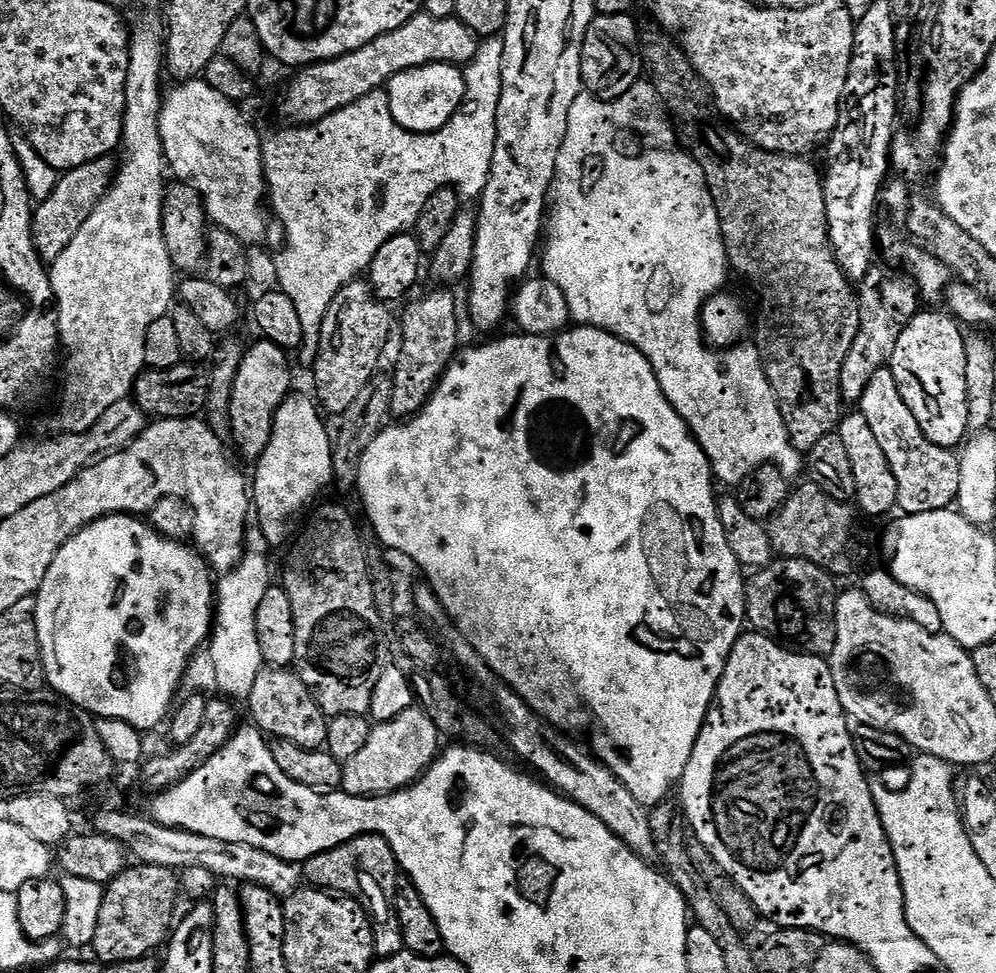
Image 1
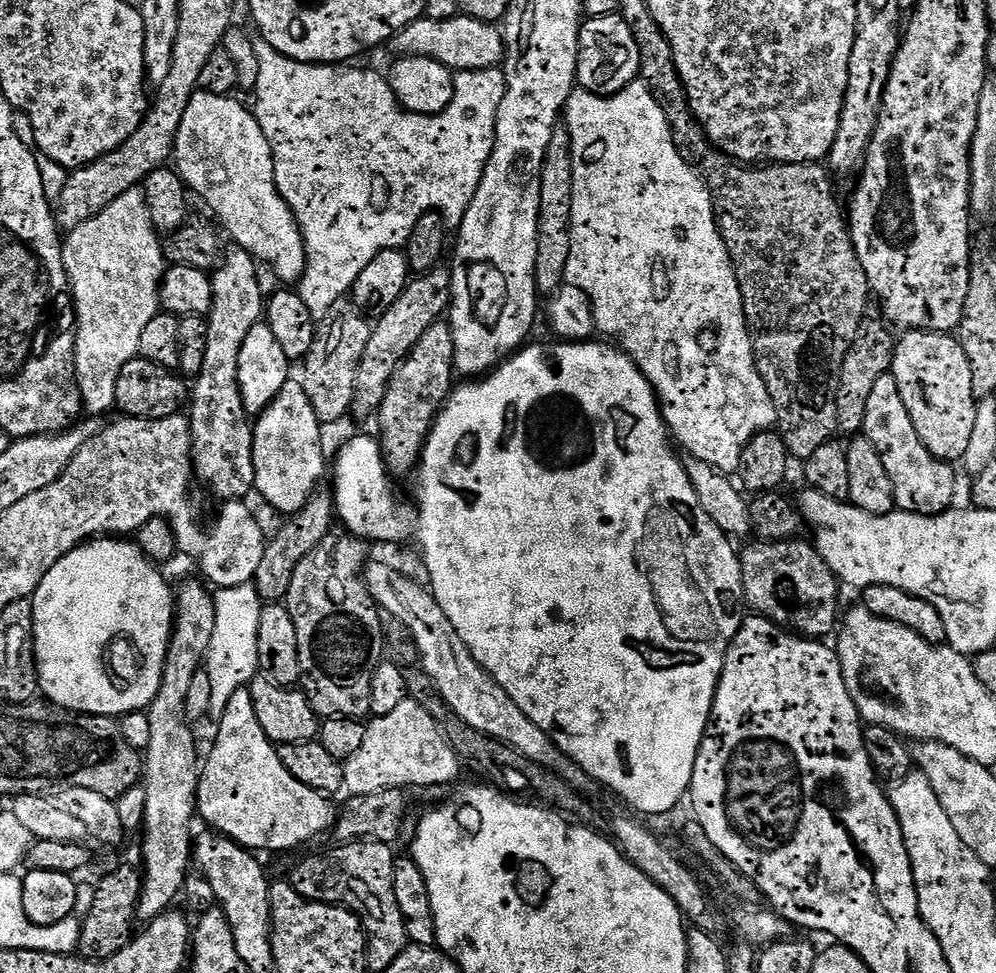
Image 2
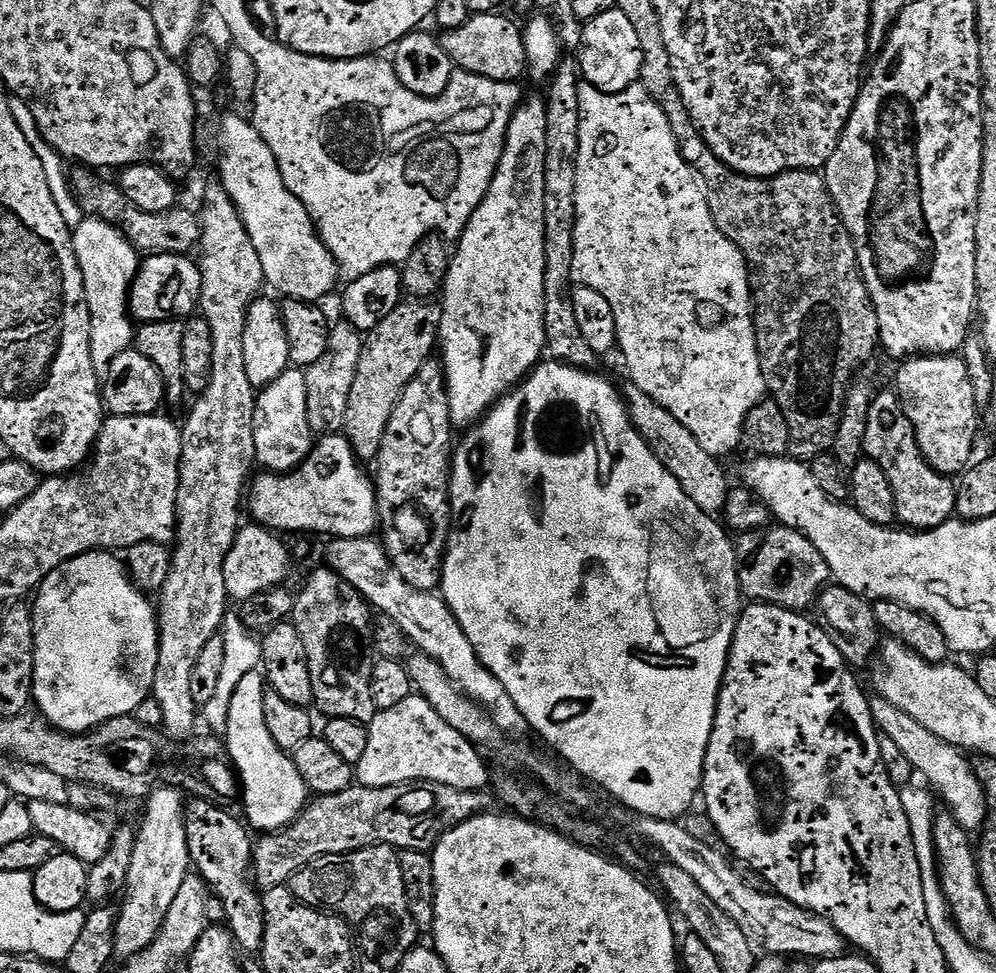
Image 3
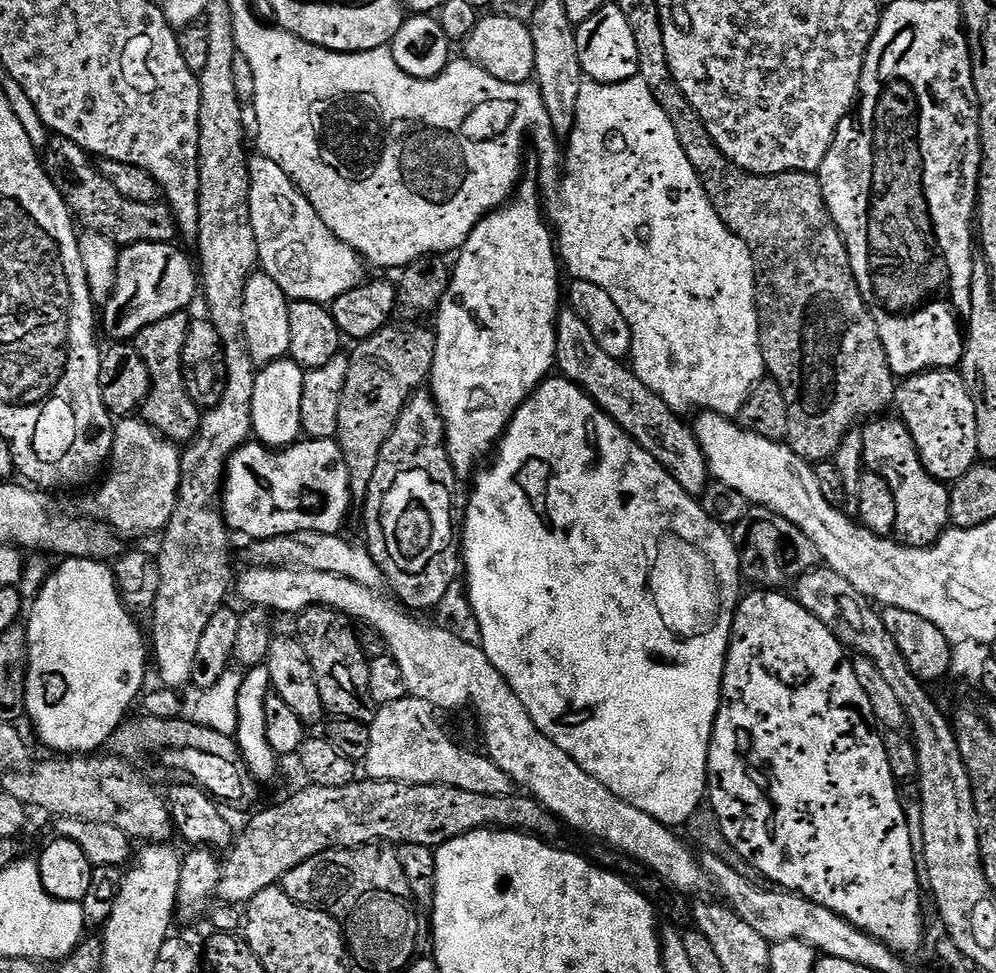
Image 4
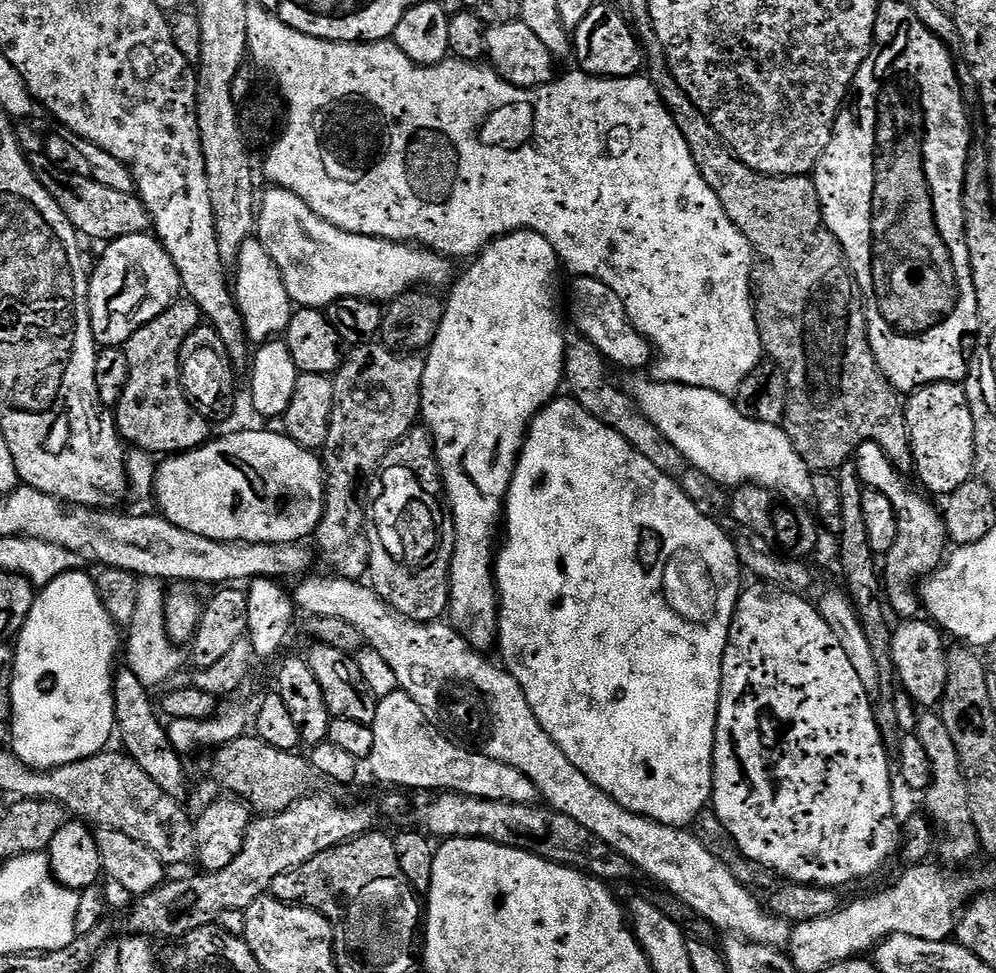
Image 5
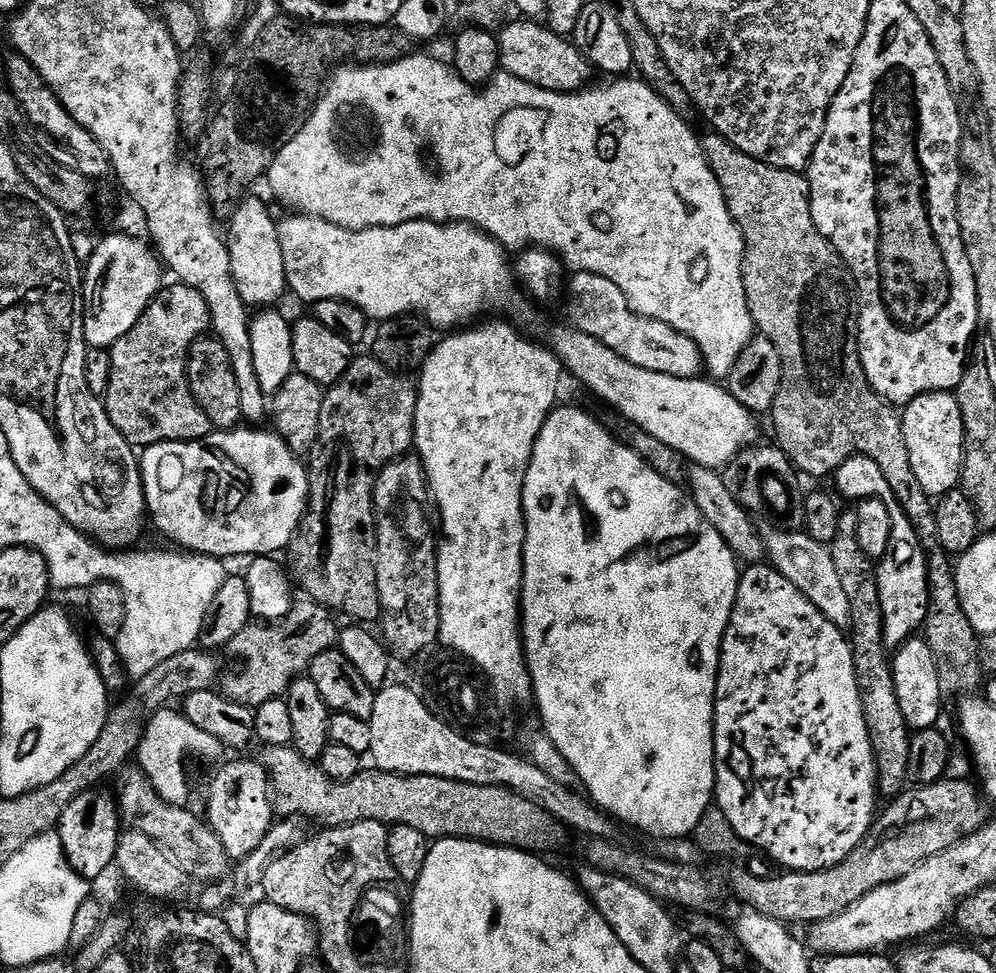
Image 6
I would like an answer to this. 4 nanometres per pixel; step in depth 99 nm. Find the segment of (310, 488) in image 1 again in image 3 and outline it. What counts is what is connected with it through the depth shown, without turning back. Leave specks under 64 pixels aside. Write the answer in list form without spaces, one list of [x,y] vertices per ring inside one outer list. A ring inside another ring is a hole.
[[[289,366],[274,382],[259,389],[254,410],[255,463],[261,469],[283,474],[297,468],[314,447],[314,434],[306,418],[306,378],[304,372]]]

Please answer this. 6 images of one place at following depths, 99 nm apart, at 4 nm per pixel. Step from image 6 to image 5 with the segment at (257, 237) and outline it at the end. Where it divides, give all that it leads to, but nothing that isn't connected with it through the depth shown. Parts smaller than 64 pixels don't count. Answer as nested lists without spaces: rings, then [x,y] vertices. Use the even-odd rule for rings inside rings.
[[[253,238],[244,243],[236,259],[234,271],[236,271],[236,280],[234,276],[236,305],[242,314],[242,322],[246,326],[249,341],[259,346],[283,337],[290,326],[294,305],[286,290],[286,282],[282,282],[278,266],[274,266],[274,258],[266,254],[266,246],[262,246],[260,239]]]

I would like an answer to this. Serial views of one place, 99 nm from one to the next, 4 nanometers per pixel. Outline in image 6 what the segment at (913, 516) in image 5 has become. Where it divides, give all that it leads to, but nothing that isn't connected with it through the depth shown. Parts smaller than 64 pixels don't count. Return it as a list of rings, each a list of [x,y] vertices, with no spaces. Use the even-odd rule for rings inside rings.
[[[852,456],[834,473],[835,491],[841,497],[859,502],[877,500],[886,502],[886,511],[890,513],[890,522],[894,522],[894,530],[890,530],[890,546],[886,554],[878,561],[876,581],[878,582],[878,598],[882,602],[882,622],[884,623],[884,644],[889,650],[901,648],[923,629],[928,617],[928,555],[914,530],[910,518],[902,510],[894,490],[890,490],[890,482],[886,482],[886,474],[868,456]]]

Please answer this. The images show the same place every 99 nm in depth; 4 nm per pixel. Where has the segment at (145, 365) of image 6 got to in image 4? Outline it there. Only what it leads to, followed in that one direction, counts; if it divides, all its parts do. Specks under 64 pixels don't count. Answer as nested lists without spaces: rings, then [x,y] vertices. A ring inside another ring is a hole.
[[[187,311],[170,314],[146,326],[134,338],[136,350],[145,362],[151,380],[148,399],[142,405],[142,419],[177,446],[187,445],[196,437],[202,415],[201,409],[197,408],[186,390],[182,370],[182,346],[186,346],[186,334],[192,325],[188,315]]]

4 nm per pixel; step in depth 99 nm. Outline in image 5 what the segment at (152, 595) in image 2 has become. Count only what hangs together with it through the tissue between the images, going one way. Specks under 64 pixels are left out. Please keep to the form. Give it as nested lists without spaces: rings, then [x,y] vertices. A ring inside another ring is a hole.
[[[84,570],[67,572],[54,582],[50,582],[44,588],[39,589],[36,601],[32,604],[32,609],[28,615],[28,620],[21,626],[18,635],[14,640],[14,651],[16,661],[12,671],[12,735],[10,737],[10,751],[16,755],[22,763],[28,768],[37,770],[47,770],[49,768],[61,768],[67,764],[73,764],[79,760],[85,760],[91,756],[96,756],[99,752],[105,751],[109,747],[108,739],[113,739],[117,731],[115,722],[114,694],[112,693],[114,667],[112,663],[118,660],[118,653],[122,648],[122,636],[118,627],[111,620],[110,614],[107,613],[106,606],[99,596],[96,589],[95,579],[90,575],[87,576]]]

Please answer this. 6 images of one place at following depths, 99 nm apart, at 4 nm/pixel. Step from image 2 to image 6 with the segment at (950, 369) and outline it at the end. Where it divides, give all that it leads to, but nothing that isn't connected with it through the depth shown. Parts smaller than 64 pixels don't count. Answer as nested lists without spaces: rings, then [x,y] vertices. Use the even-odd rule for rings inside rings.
[[[927,392],[911,400],[903,409],[906,450],[910,450],[910,466],[922,490],[930,498],[957,491],[964,469],[964,419],[958,398],[952,392]]]

